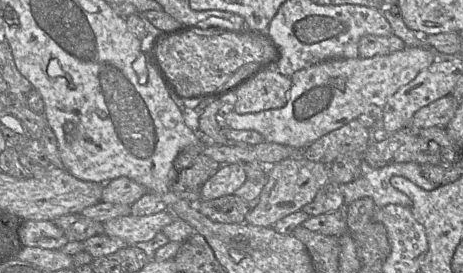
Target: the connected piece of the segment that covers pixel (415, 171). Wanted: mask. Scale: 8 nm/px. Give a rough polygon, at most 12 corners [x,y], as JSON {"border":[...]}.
{"border":[[417,163],[372,168],[338,186],[344,207],[370,197],[377,207],[410,208],[411,199],[391,185],[403,176],[427,191],[438,187]]}

